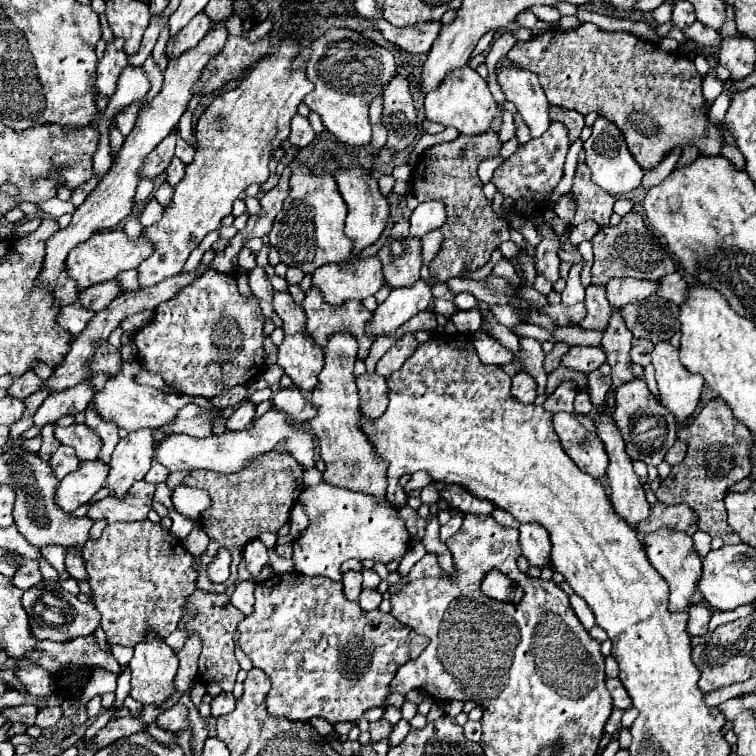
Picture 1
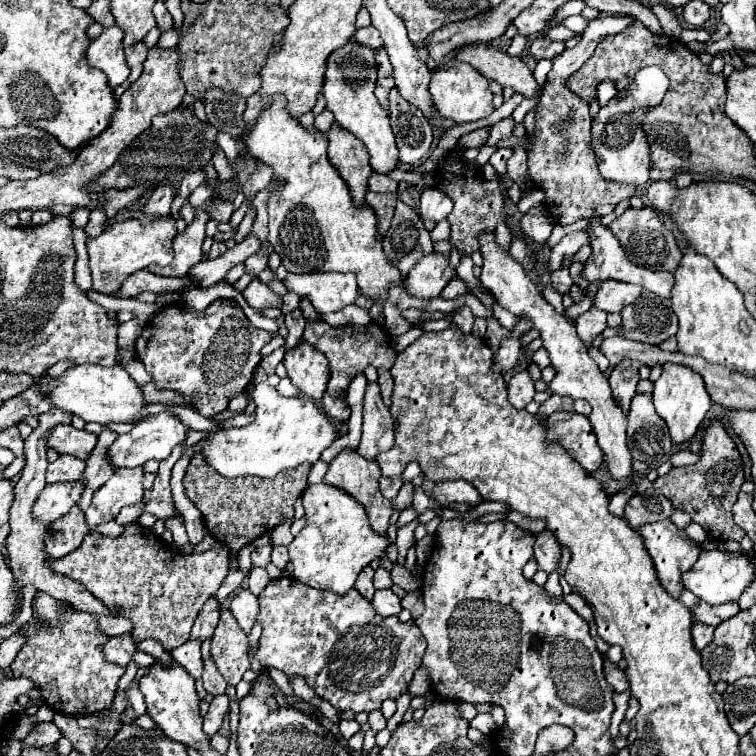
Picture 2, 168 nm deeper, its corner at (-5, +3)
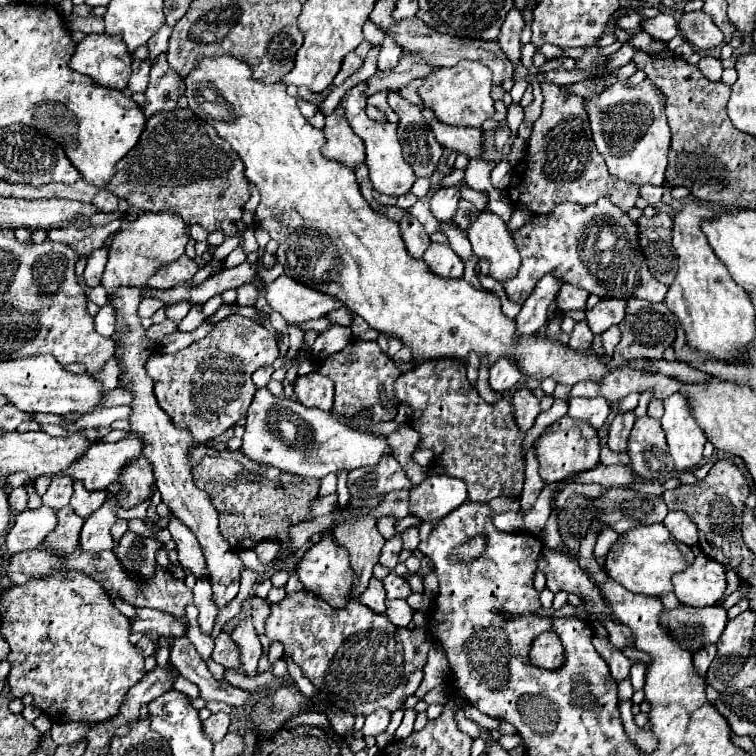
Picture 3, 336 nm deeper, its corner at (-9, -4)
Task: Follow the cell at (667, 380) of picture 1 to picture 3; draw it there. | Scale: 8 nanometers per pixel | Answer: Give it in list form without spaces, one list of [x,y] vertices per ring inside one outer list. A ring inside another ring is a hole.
[[[672,394],[664,400],[664,416],[662,430],[666,432],[668,450],[674,458],[676,470],[694,470],[702,462],[702,450],[706,438],[698,428],[696,420],[690,416],[690,408],[686,404],[686,396]]]

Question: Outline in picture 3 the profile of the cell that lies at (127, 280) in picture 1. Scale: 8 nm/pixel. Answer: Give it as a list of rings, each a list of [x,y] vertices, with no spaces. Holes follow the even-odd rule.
[[[146,297],[140,302],[138,315],[140,318],[150,318],[158,309],[163,307],[164,304],[160,300]]]

